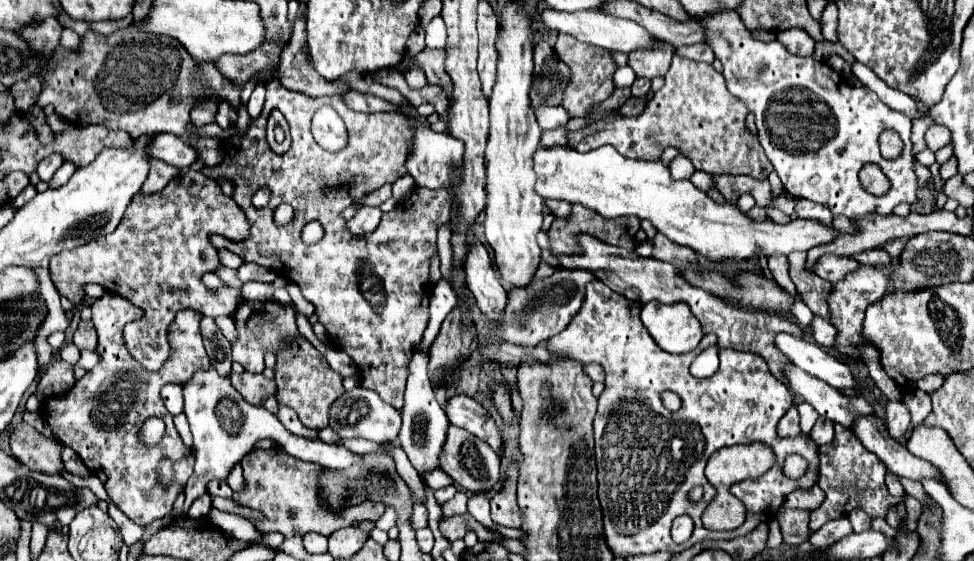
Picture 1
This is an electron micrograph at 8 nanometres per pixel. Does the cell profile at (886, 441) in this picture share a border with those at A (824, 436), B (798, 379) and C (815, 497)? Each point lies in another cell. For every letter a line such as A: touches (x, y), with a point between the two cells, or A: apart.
A: apart
B: touches (860, 419)
C: apart

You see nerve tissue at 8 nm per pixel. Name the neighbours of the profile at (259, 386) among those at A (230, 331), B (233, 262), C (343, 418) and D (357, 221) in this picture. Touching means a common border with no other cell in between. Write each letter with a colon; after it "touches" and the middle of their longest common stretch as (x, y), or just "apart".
A: apart
B: apart
C: apart
D: apart

